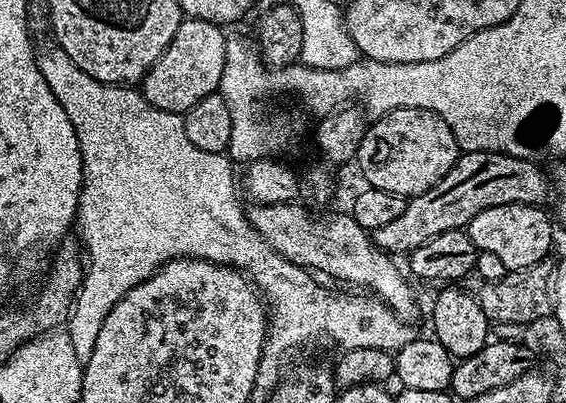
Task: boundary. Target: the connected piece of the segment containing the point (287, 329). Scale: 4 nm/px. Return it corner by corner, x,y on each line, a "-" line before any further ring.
50,43
46,49
40,49
36,62
42,71
42,79
46,79
46,83
50,87
50,91
54,91
54,95
58,99
58,103
62,103
62,111
66,111
66,115
70,119
70,123
74,123
74,131
80,140
80,160
84,167
84,183
80,187
80,206
76,208
75,228
80,228
80,233
84,236
84,249
86,254
86,264
82,269
82,280
79,290
74,298
72,312
66,322
67,332
72,334
72,342
74,347
82,355
87,355
92,352
94,347
94,339
98,331
102,331
102,323
106,319
108,312
116,306
118,302
134,287
141,285
146,279
150,279
157,269
160,269
168,261
179,261
181,259
191,259
194,261
210,261
214,265
230,265
233,269
240,270
245,277
251,279
265,306
268,314
268,336
264,338
264,353
260,357
260,364
265,370
272,369
291,349
300,349
303,345
312,345
315,341
333,341
337,345
337,350
343,351
346,349
387,349
395,351
406,347
406,343
415,341
418,333
417,330
412,330
413,326
407,321
403,321
401,317
390,308
385,301
381,301
375,295
360,295
364,297
355,297
355,292
344,291
348,293
335,293
332,289
327,289
323,285
323,280
315,281
313,274
302,266
296,266
290,260
283,258
278,251
274,251
274,247
270,247
266,239
262,237
254,229
248,221
248,214
245,206
240,206
241,194
236,194
235,185
238,185
238,177
232,174
234,168
233,162
229,160
224,153
211,153
210,151
201,151
200,148
194,147
194,143
190,143
190,138
186,136
184,130
184,119
179,113
171,113
170,111
162,111
158,107
151,105
143,92
134,90
132,87
124,85
107,85
101,81
95,81
90,75
86,75
86,71
78,68
66,55
66,51
62,51
59,45

